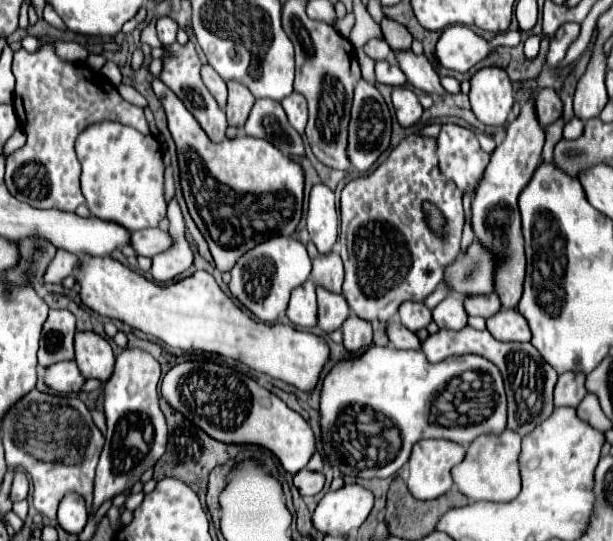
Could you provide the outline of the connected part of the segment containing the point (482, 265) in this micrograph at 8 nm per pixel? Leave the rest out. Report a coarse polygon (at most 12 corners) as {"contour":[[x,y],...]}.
{"contour":[[474,241],[446,269],[460,295],[492,293],[494,255]]}

